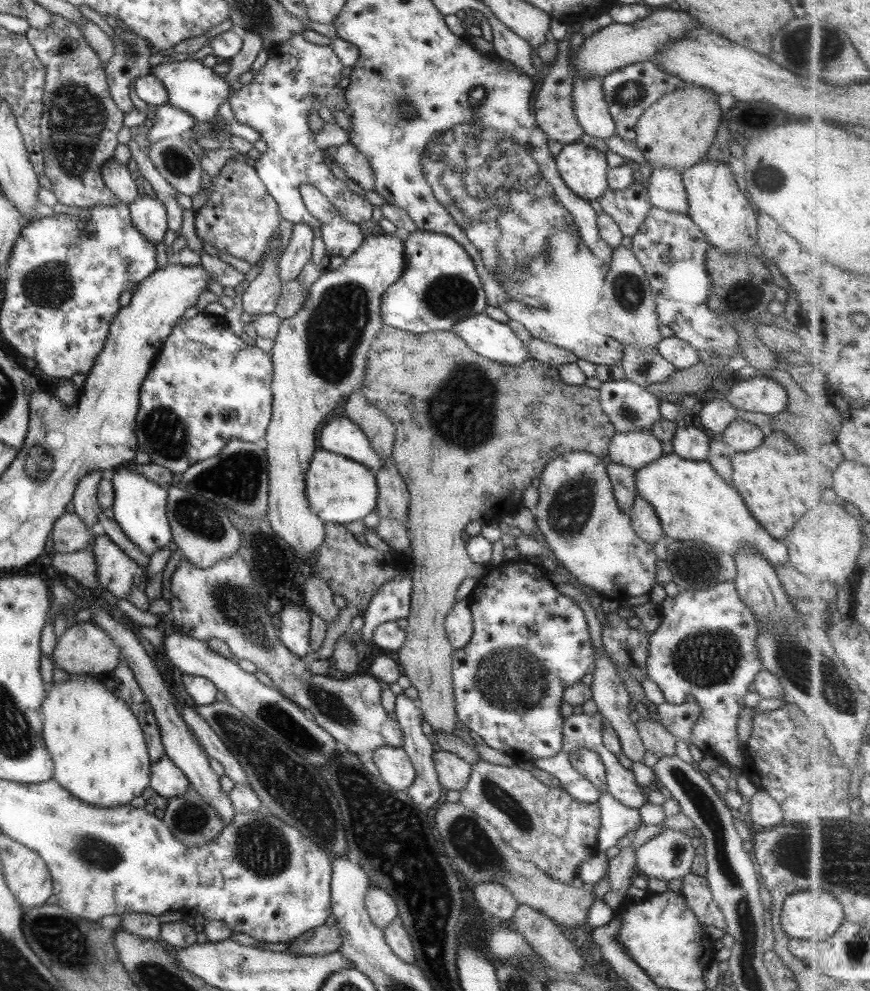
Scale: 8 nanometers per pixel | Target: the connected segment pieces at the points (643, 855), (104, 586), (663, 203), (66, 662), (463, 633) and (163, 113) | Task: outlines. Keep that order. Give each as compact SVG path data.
M663 830L636 849L637 868L657 880L673 880L691 872L695 862L695 850L691 846L691 837L677 830Z
M105 535L94 538L93 554L97 570L98 586L105 595L125 598L136 608L147 611L150 600L144 590L147 578L139 566Z
M667 167L652 169L646 188L650 203L655 208L686 214L687 199L682 175Z
M81 621L70 626L59 638L52 650L51 660L67 674L100 675L113 670L120 663L120 648L112 638L95 623Z
M467 599L457 600L445 617L444 631L450 647L463 648L472 635L472 616Z
M166 102L156 107L153 125L146 131L147 142L151 145L164 138L184 136L194 124L188 114Z

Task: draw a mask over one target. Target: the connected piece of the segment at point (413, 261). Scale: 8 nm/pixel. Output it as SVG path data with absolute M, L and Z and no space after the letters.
M415 229L402 243L403 270L399 280L388 286L381 297L381 326L397 328L397 330L417 335L432 331L451 331L457 322L483 313L487 306L487 300L481 282L470 256L460 244L457 244L457 241L441 233Z

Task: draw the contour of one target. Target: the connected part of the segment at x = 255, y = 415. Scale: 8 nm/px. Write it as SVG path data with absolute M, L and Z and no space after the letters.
M199 313L189 320L180 319L176 326L171 328L167 339L163 341L162 348L159 350L155 361L149 368L149 373L141 383L139 391L138 411L135 416L135 439L139 450L143 451L150 458L150 462L163 468L167 468L174 474L184 473L192 464L210 459L215 456L229 440L239 440L250 443L262 443L266 428L271 419L271 391L270 382L273 374L271 358L269 354L263 353L259 348L247 346L241 338L234 336L226 327L224 317L209 316L205 313Z

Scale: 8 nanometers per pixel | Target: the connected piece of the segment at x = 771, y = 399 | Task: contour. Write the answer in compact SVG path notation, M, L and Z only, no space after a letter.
M755 375L748 380L741 379L722 397L736 410L760 412L772 416L783 417L787 404L785 389L769 375L763 377Z

